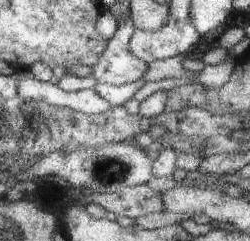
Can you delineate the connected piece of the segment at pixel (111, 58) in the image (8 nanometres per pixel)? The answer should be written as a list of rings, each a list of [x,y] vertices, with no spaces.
[[[119,22],[117,33],[108,41],[100,62],[92,67],[91,76],[99,84],[124,86],[143,80],[150,65],[131,50],[127,23]]]

